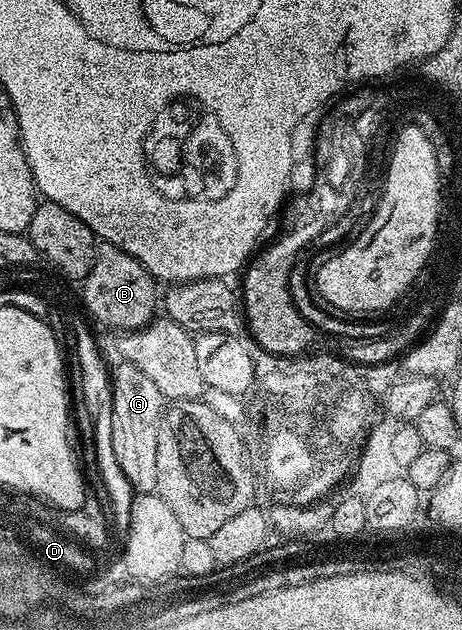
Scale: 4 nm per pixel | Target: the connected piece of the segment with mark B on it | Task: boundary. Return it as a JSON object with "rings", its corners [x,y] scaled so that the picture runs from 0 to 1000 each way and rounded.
{"rings":[[[225,389],[208,402],[206,417],[186,441],[177,443],[180,479],[188,492],[223,517],[242,517],[249,527],[301,524],[338,503],[338,443],[279,400],[251,390]]]}

